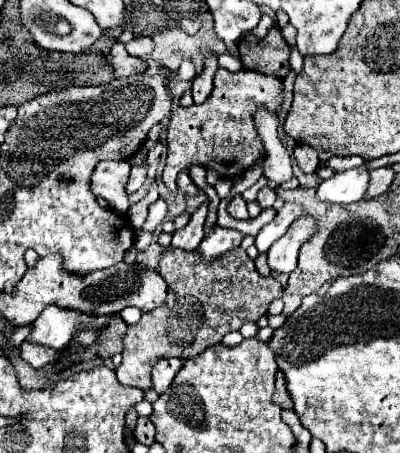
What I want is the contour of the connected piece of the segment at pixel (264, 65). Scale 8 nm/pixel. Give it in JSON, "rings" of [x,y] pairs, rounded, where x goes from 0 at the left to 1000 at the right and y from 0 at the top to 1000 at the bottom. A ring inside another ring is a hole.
{"rings":[[[680,57],[660,84],[615,75],[595,93],[595,110],[605,119],[605,146],[620,155],[675,163],[700,177],[715,172],[715,163],[725,159],[720,150],[725,102],[705,84],[695,57]]]}

